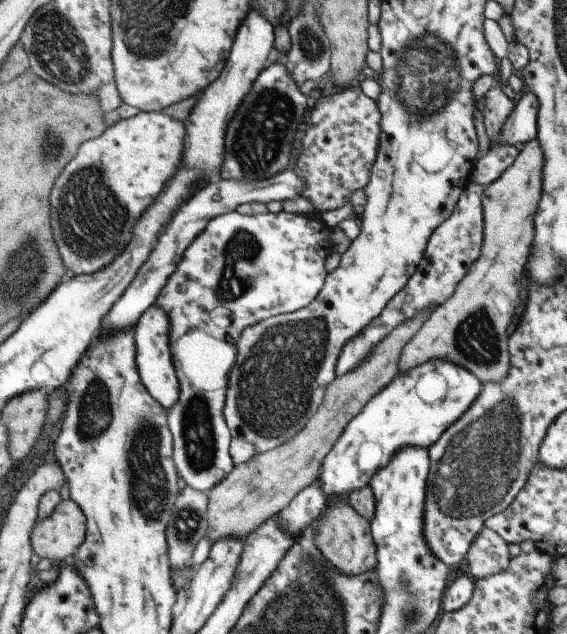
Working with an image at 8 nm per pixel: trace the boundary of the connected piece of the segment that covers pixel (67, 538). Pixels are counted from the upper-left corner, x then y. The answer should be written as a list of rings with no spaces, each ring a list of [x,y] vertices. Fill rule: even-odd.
[[[69,498],[61,500],[48,518],[37,521],[31,541],[36,555],[57,564],[72,558],[86,537],[87,515],[75,500]]]

